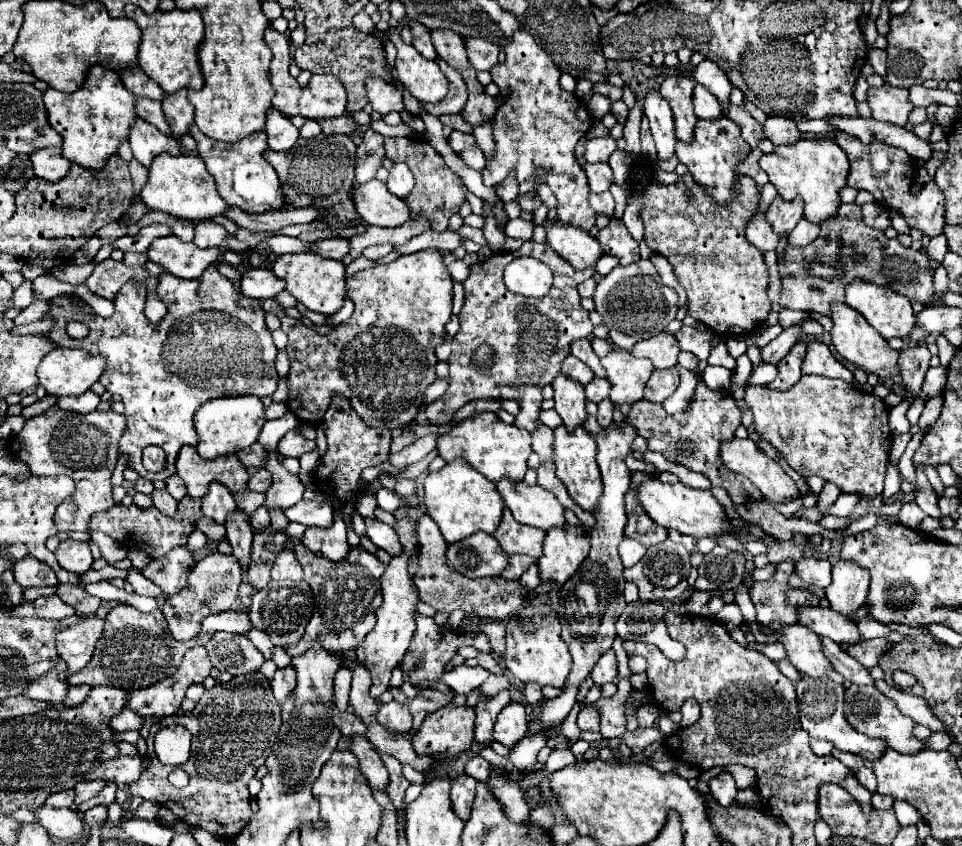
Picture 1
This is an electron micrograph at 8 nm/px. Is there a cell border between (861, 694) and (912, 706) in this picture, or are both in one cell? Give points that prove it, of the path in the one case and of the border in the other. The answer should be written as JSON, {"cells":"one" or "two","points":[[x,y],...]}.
{"cells":"two","points":[[873,685],[888,700],[893,701],[896,708],[904,716],[910,717],[916,724]]}

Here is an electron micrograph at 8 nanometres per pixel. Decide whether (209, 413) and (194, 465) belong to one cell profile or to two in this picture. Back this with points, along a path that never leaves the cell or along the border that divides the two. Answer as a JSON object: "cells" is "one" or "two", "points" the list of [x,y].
{"cells":"two","points":[[196,446],[196,450],[199,452],[199,455],[201,457],[204,457],[205,459],[216,459],[220,456],[237,454]]}

